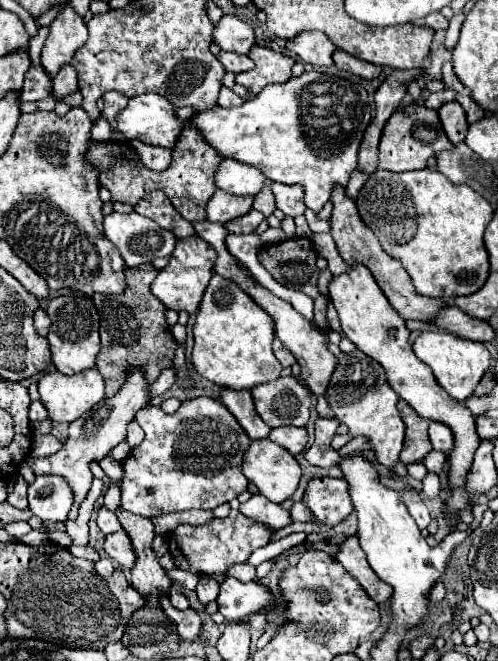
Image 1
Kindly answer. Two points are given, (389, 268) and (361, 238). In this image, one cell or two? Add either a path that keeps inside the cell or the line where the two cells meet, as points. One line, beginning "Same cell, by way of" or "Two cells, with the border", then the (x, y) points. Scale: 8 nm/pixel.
Same cell, by way of (375, 251)

